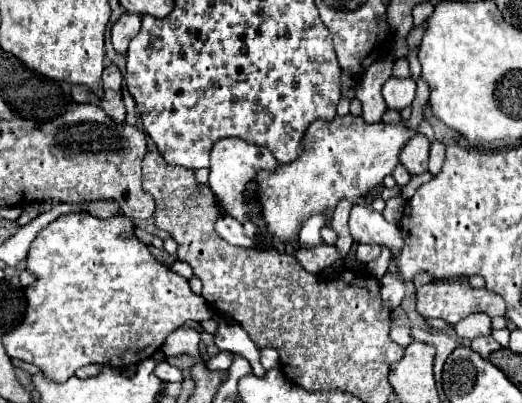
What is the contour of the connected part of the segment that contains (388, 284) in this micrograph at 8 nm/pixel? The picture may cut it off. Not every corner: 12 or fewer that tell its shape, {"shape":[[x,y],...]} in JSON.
{"shape":[[392,273],[380,279],[382,299],[398,309],[406,285]]}

